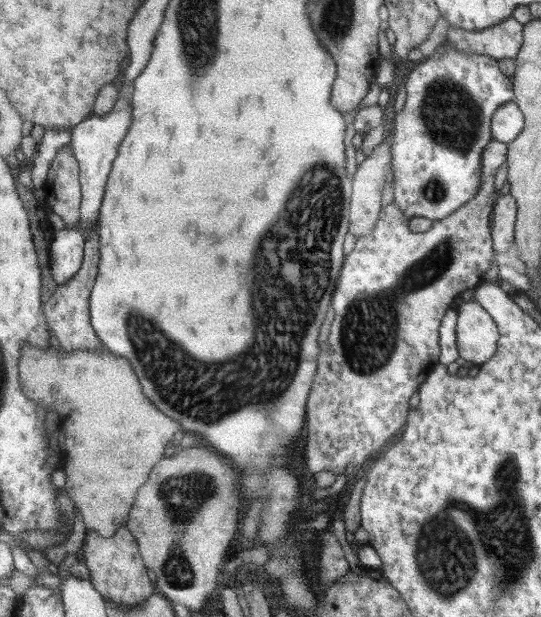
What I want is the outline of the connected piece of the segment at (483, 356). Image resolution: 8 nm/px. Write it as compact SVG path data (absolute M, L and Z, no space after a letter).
M466 301L456 308L455 343L462 360L481 365L493 354L499 337L489 314L476 302Z

